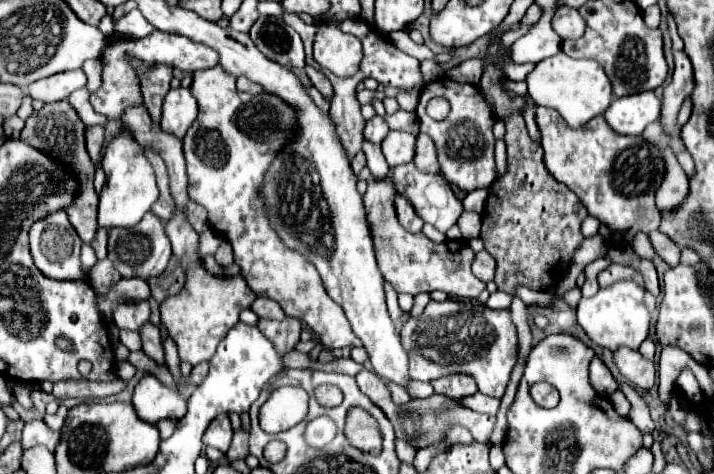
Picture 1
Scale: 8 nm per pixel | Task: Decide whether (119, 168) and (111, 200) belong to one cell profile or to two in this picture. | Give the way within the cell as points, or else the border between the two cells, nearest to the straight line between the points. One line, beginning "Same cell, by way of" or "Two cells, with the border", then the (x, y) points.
Same cell, by way of (122, 185)

